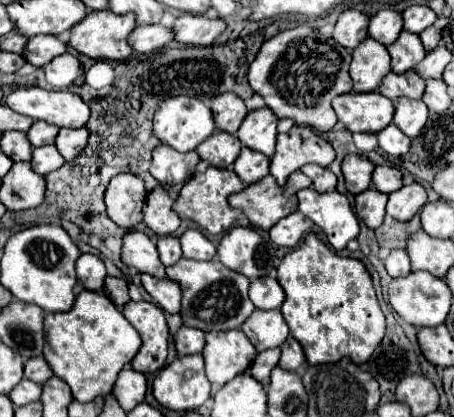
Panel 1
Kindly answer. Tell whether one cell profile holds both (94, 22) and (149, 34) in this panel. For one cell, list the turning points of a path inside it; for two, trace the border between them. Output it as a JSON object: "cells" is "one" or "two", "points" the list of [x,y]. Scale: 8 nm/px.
{"cells":"two","points":[[134,54],[133,48],[131,47],[131,45],[129,45],[128,38],[129,35],[132,35],[132,32],[138,27],[138,24]]}

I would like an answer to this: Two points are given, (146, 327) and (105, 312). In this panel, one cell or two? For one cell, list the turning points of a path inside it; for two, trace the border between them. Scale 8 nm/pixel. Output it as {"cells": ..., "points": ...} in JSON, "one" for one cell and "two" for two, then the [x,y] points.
{"cells":"two","points":[[122,311],[127,321],[137,330],[142,341],[139,352],[133,357],[129,365]]}

